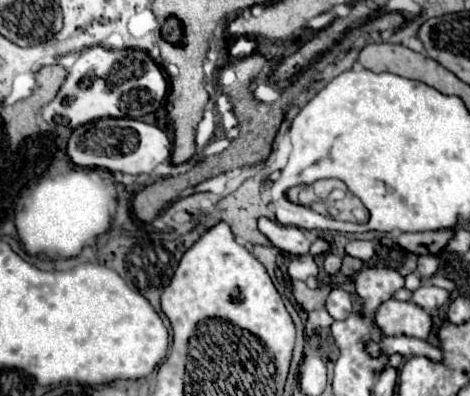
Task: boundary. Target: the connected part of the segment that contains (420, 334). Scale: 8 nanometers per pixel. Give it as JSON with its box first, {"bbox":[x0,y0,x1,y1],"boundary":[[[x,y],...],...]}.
{"bbox":[373,299,431,339],"boundary":[[[389,299],[379,305],[373,315],[373,323],[379,331],[387,335],[407,335],[417,339],[427,339],[431,331],[431,317],[413,303],[401,303]]]}

